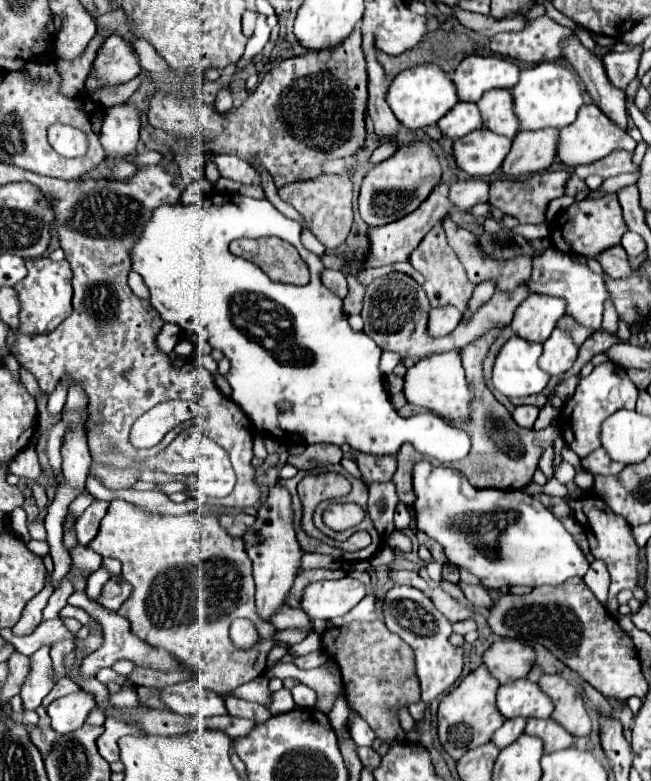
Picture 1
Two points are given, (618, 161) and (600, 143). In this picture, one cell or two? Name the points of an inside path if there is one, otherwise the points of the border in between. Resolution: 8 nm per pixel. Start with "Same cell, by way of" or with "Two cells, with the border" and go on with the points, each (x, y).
Two cells, with the border (575, 169), (578, 166), (597, 162), (615, 151), (627, 150), (628, 152), (633, 152)

